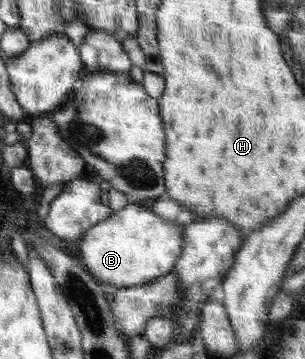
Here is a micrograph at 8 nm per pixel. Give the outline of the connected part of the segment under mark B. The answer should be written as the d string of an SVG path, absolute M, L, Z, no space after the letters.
M127 204L115 211L111 217L88 229L77 243L72 244L72 248L76 258L95 279L123 288L147 285L158 277L173 273L175 262L182 252L182 245L181 225L155 215L153 210L149 209L149 204Z

